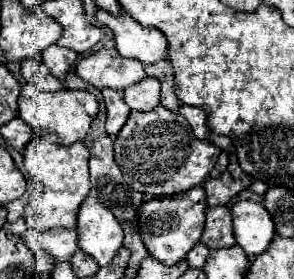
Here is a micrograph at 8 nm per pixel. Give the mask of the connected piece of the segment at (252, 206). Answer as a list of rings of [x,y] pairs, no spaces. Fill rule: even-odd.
[[[239,200],[231,206],[231,216],[235,240],[249,258],[261,254],[277,236],[275,222],[263,204],[253,200]]]

